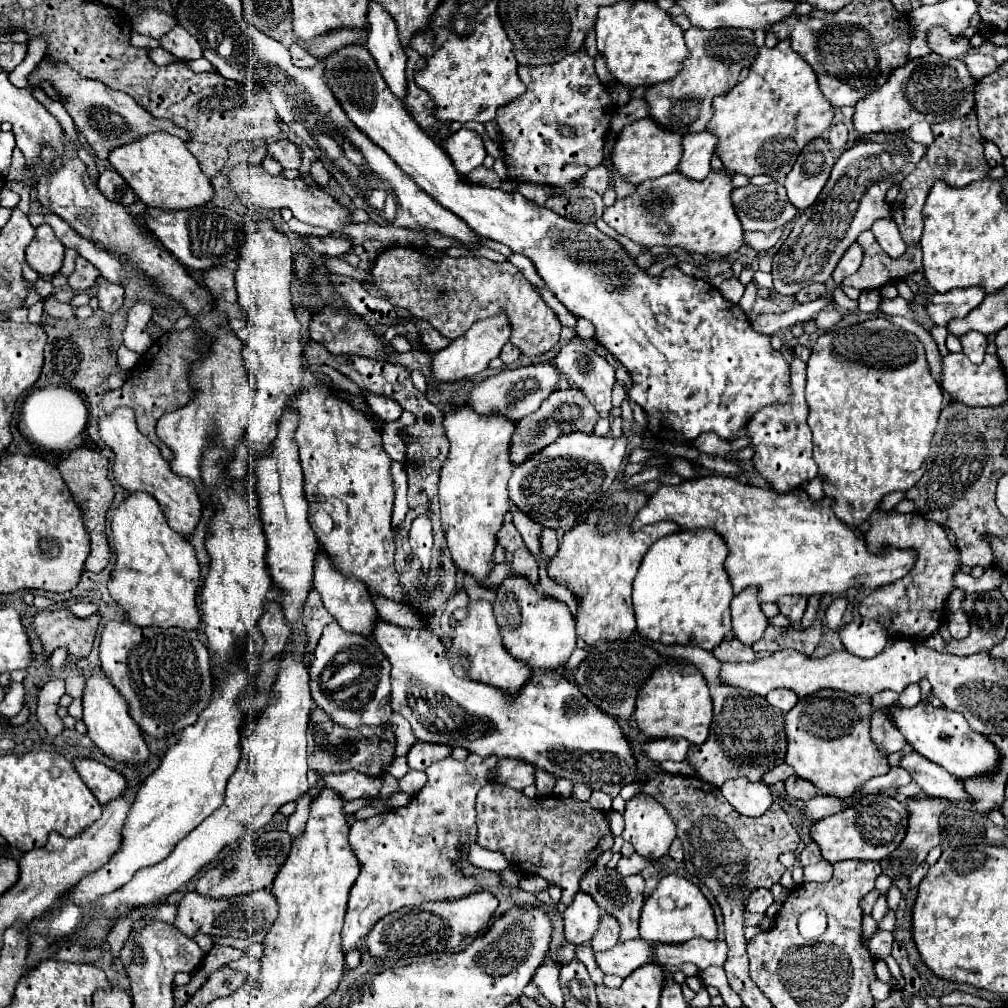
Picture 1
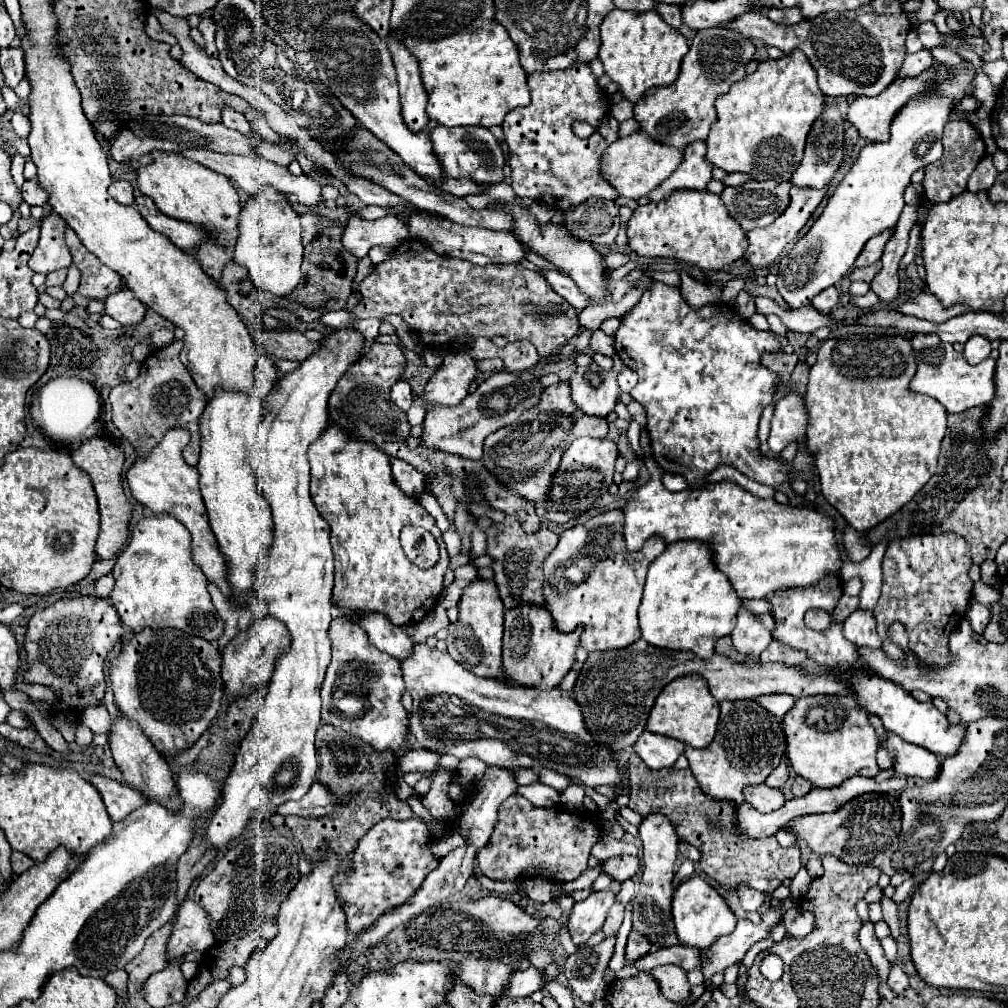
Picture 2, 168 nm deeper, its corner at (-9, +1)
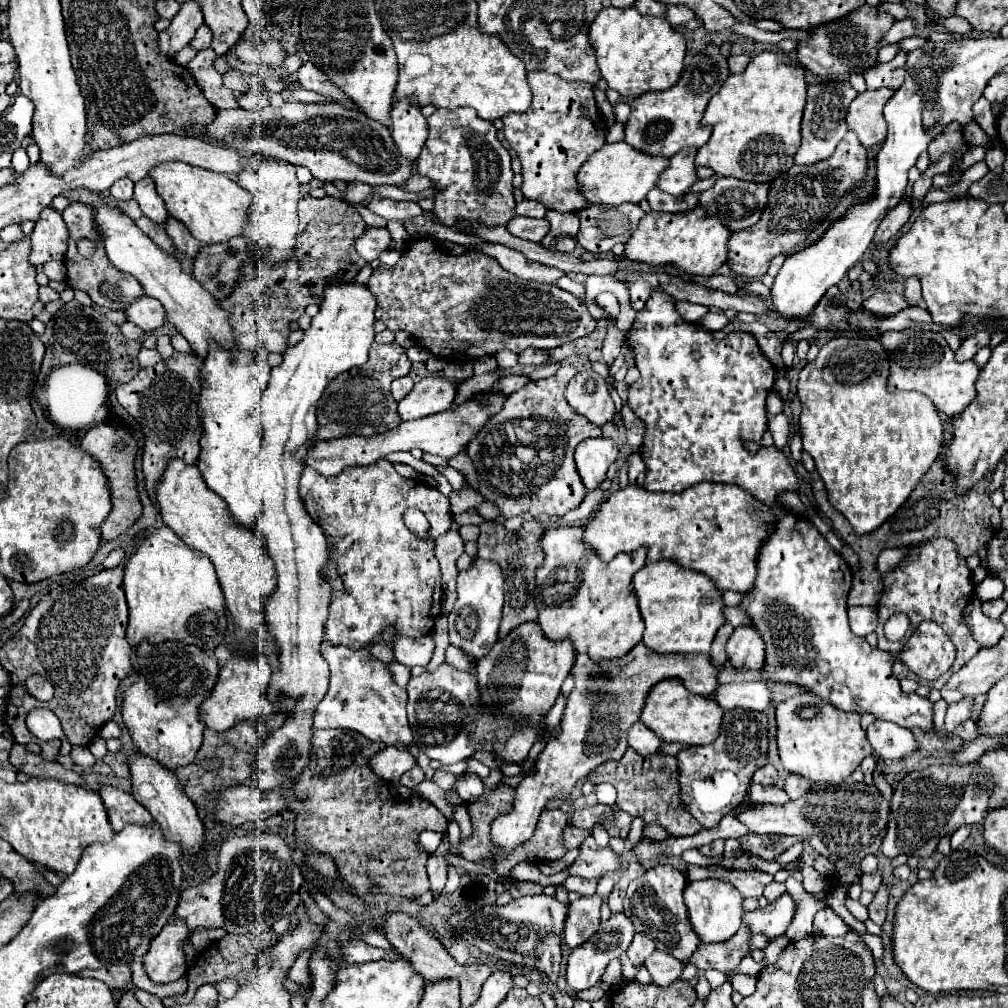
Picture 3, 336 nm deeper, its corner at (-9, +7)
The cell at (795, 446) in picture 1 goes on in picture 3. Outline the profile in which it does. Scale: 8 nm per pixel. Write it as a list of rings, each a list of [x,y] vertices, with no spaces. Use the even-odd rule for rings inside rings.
[[[778,413],[776,417],[772,417],[770,423],[768,423],[768,429],[770,429],[772,437],[774,437],[774,447],[782,451],[786,447],[786,443],[788,443],[788,435],[790,435],[790,423],[788,423],[786,415]]]

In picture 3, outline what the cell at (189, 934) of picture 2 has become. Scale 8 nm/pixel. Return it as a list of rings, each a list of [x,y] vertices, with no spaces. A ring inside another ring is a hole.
[[[170,921],[152,941],[142,965],[146,969],[146,975],[154,983],[170,983],[184,975],[186,961],[182,943],[186,937],[188,927],[184,925],[184,921]]]

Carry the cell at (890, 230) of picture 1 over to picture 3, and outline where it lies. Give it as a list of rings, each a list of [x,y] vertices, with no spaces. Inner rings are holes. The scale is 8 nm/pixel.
[[[908,279],[908,281],[906,281],[904,297],[906,297],[906,301],[908,301],[910,307],[914,307],[914,305],[922,305],[922,297],[920,297],[920,283],[918,283],[918,279]]]

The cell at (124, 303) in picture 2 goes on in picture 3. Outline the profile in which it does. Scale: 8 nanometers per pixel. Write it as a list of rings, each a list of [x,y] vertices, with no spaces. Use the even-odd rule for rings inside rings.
[[[142,297],[136,303],[132,303],[126,309],[126,315],[128,315],[128,321],[136,323],[144,331],[160,329],[164,325],[164,321],[166,321],[164,307],[160,305],[160,301],[152,299],[152,297]]]

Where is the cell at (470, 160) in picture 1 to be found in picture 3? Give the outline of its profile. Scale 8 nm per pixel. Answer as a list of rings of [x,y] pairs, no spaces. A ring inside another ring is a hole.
[[[436,109],[428,117],[428,139],[416,161],[416,169],[432,181],[436,191],[432,213],[438,225],[472,233],[472,227],[460,227],[458,221],[496,227],[508,225],[510,217],[516,217],[510,153],[496,139],[494,123],[480,119],[474,109]]]

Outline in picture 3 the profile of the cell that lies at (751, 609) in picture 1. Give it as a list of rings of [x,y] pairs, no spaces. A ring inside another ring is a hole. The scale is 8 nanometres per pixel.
[[[740,625],[734,629],[726,653],[736,671],[754,671],[764,667],[764,641],[752,625]]]

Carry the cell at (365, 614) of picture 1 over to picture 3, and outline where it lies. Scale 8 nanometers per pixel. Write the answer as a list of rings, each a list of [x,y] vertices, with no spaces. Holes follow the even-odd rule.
[[[398,637],[394,645],[394,657],[398,663],[406,667],[422,665],[426,667],[432,659],[434,653],[434,643],[428,641],[428,637]]]

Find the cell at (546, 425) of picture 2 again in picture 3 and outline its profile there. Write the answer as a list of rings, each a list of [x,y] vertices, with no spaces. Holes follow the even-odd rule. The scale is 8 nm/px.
[[[564,365],[554,377],[530,381],[522,389],[514,391],[506,397],[502,411],[496,413],[492,419],[484,423],[480,433],[468,443],[468,457],[474,463],[474,469],[478,473],[478,493],[486,499],[498,505],[504,519],[520,517],[524,513],[530,513],[534,517],[546,513],[546,515],[564,515],[572,509],[576,509],[584,497],[586,489],[580,481],[580,475],[576,473],[574,465],[574,451],[576,445],[580,445],[588,437],[602,437],[602,429],[598,425],[592,425],[578,413],[574,413],[564,399],[564,389],[572,377],[576,377],[576,367]],[[506,419],[534,419],[538,423],[550,423],[544,425],[546,433],[546,447],[538,447],[538,455],[532,459],[532,463],[524,465],[522,473],[512,473],[510,469],[510,455],[504,445],[504,423]]]

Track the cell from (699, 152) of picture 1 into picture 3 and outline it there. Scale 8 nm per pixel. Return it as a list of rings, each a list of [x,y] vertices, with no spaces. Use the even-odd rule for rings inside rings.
[[[686,149],[670,157],[668,167],[660,173],[656,187],[668,195],[682,195],[686,189],[692,187],[696,181],[696,167],[694,167],[696,149]]]

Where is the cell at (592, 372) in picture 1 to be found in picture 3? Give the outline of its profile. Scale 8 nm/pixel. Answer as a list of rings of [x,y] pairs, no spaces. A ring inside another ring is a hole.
[[[582,371],[570,381],[566,389],[566,401],[576,413],[598,427],[612,421],[616,413],[604,379],[594,371]]]

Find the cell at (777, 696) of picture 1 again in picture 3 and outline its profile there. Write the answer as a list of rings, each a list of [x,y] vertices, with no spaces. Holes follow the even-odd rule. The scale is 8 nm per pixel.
[[[764,681],[756,683],[728,683],[716,687],[712,699],[726,711],[730,709],[752,709],[764,711],[770,705],[770,689]]]

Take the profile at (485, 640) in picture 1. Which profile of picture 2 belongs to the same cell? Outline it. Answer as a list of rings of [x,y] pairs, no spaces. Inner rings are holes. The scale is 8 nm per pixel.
[[[478,579],[474,583],[470,583],[464,589],[458,607],[460,607],[458,621],[448,627],[450,629],[450,633],[446,637],[448,653],[464,669],[472,671],[478,677],[500,677],[500,679],[504,679],[504,669],[500,667],[500,663],[502,663],[504,605],[500,601],[496,583],[494,581],[484,581],[484,579]]]

